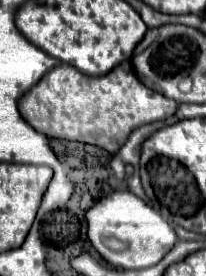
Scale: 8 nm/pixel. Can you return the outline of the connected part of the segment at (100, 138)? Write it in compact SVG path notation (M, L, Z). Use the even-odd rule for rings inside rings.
M124 61L120 65L116 65L116 69L112 69L106 75L100 77L88 77L84 73L80 73L78 69L72 69L72 65L56 65L52 67L42 79L40 83L36 83L20 101L20 115L40 133L44 133L46 137L56 137L56 139L70 139L70 141L80 141L80 143L90 143L96 147L102 147L110 153L116 153L128 139L128 135L146 123L152 121L162 121L168 119L176 113L178 103L148 89L146 85L142 85L136 77L136 73L132 71L132 63Z

